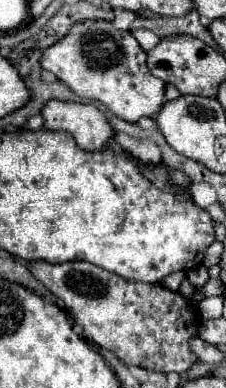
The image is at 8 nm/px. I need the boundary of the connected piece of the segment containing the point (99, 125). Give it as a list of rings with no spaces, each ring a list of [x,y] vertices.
[[[50,100],[42,108],[44,128],[68,132],[76,144],[88,152],[102,150],[108,138],[114,136],[106,116],[88,104]]]

